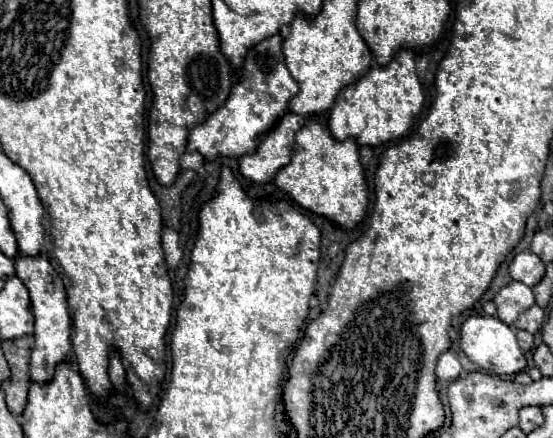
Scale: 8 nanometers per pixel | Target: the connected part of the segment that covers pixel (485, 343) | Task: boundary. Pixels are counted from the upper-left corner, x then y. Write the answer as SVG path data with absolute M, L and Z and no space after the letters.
M469 316L461 326L459 344L471 362L475 362L477 366L485 368L491 374L499 374L499 376L517 374L527 366L523 350L517 344L515 330L495 316Z

